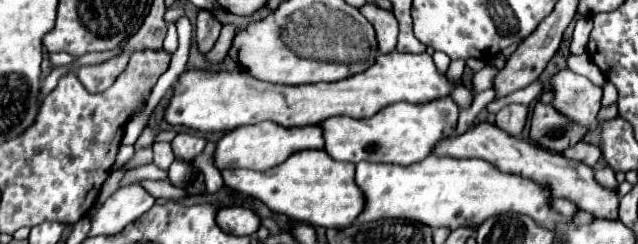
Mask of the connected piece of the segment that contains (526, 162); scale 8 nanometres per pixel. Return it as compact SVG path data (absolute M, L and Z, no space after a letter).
M479 123L479 125L471 127L467 133L459 135L459 137L451 135L451 137L447 137L447 139L437 143L435 155L447 155L447 157L457 157L457 159L483 159L483 161L489 161L499 171L531 177L533 181L537 181L541 185L549 183L551 185L551 193L555 197L569 199L571 203L577 205L579 211L587 211L587 213L591 213L593 217L599 217L599 219L609 219L609 221L617 219L617 213L619 213L619 193L615 189L607 189L607 187L599 185L595 181L595 171L591 167L587 167L581 161L565 159L561 153L543 149L541 145L523 141L519 137L511 137L509 133L499 129L497 125Z

